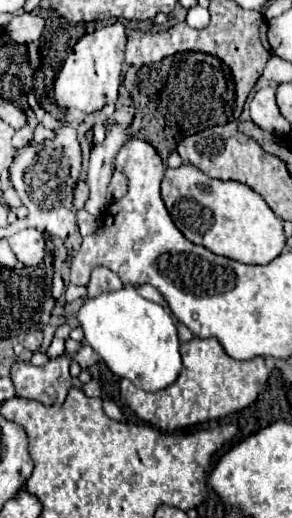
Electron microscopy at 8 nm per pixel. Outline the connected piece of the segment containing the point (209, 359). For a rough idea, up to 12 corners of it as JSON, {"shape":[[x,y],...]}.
{"shape":[[218,339],[180,345],[184,369],[158,393],[120,397],[148,425],[178,431],[252,405],[264,357],[236,361]]}

